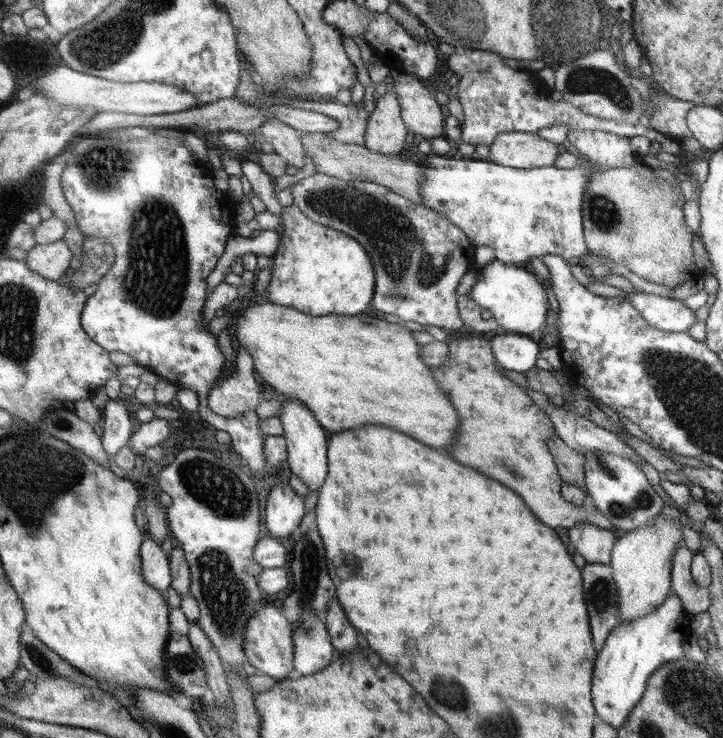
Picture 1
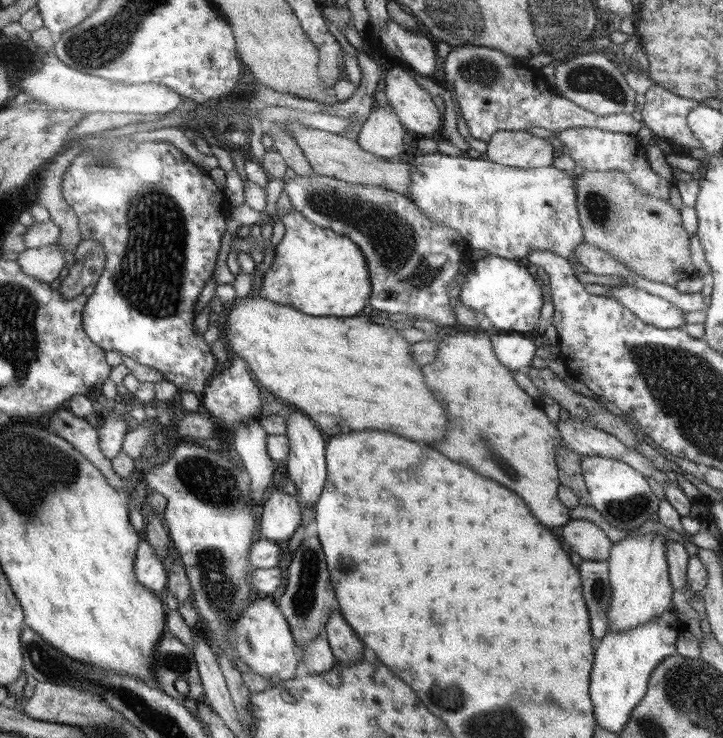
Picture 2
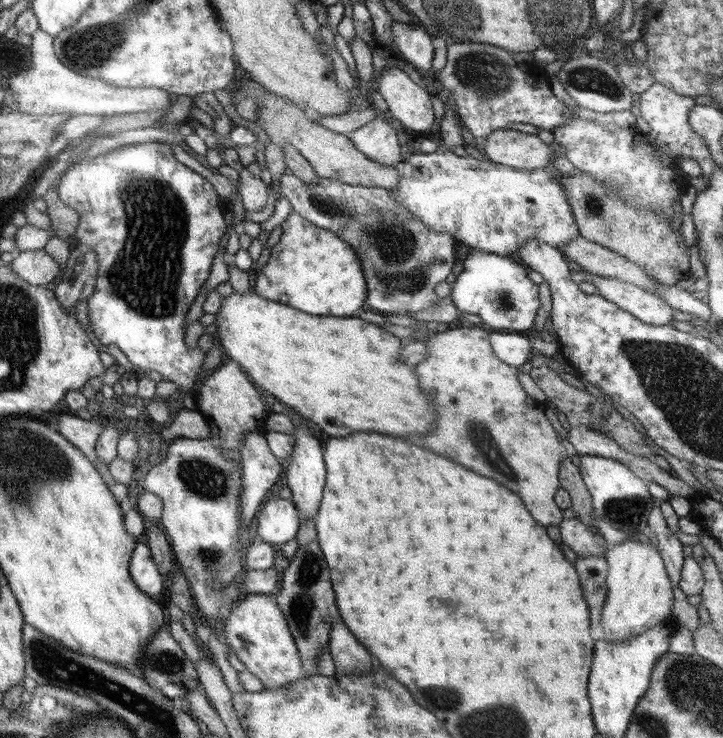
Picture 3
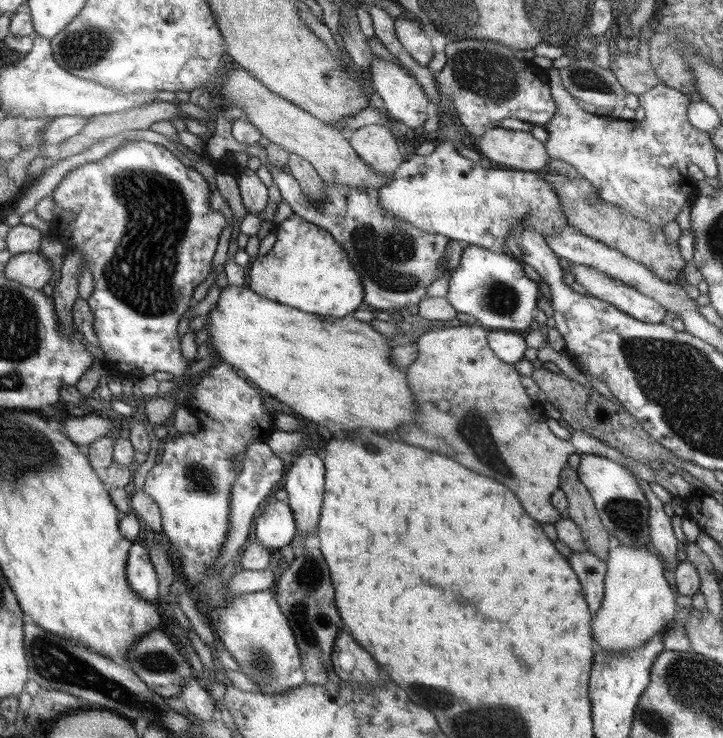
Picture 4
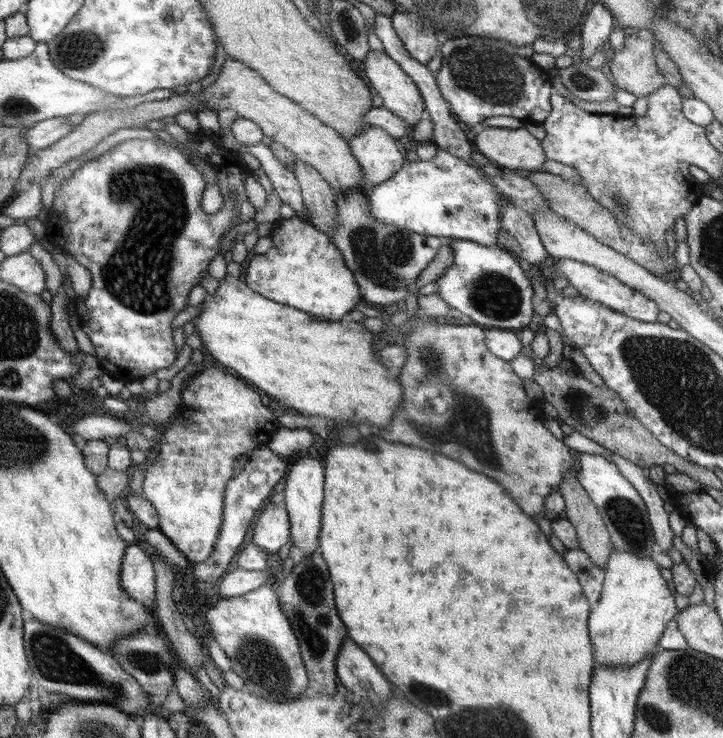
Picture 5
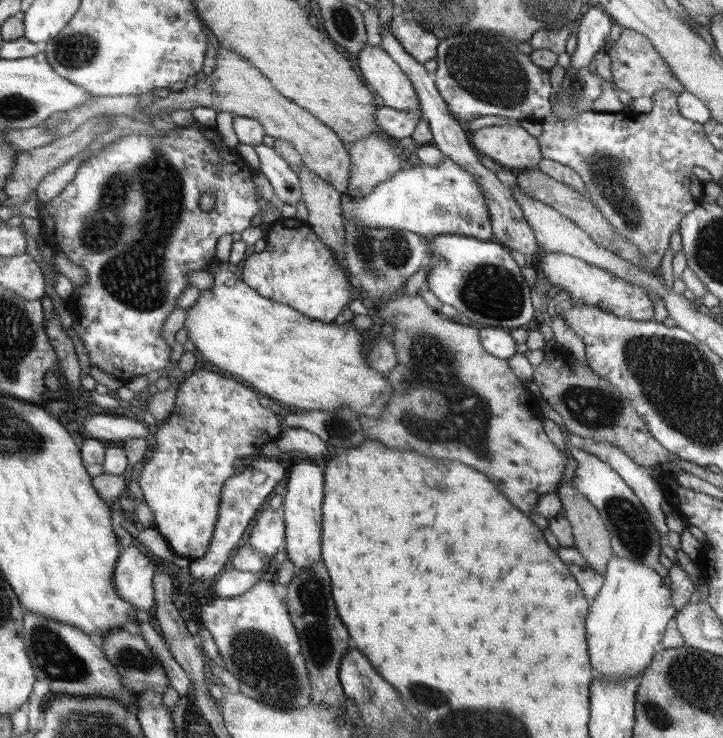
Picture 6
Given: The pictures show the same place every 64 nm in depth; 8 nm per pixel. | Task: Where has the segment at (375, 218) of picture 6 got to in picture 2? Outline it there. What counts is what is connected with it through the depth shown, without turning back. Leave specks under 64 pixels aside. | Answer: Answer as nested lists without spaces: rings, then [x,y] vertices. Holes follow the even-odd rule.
[[[440,152],[420,154],[410,160],[410,198],[425,215],[438,224],[449,226],[462,235],[473,250],[486,250],[499,258],[524,261],[530,252],[554,252],[573,261],[575,248],[584,243],[584,227],[577,211],[576,177],[554,166],[520,169],[501,166],[485,158],[448,156]]]

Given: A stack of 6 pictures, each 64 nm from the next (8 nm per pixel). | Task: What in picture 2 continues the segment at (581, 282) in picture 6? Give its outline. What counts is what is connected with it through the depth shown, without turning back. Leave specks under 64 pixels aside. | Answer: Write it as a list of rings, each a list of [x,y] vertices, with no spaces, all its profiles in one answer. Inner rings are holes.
[[[628,281],[624,285],[609,288],[612,298],[616,298],[628,310],[632,310],[642,322],[650,326],[660,327],[662,330],[675,329],[686,324],[681,309],[672,305],[658,295],[642,290]]]

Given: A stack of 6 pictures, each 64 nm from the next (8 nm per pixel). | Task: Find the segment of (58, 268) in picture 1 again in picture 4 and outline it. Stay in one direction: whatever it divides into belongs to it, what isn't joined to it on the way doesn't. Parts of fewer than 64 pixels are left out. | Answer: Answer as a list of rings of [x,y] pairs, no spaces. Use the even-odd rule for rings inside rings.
[[[34,251],[18,255],[12,255],[10,261],[4,266],[4,274],[6,278],[15,280],[34,290],[40,290],[48,284],[48,280],[52,278],[52,262],[50,266],[46,264],[48,258],[40,258],[40,252]]]

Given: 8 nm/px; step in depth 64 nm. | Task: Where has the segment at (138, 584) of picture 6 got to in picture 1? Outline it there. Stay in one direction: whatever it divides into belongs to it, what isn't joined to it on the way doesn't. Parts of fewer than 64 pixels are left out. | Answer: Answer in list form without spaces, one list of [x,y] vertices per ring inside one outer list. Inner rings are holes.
[[[147,538],[141,546],[142,576],[146,584],[164,592],[172,585],[167,549],[168,546],[160,545],[152,538]]]

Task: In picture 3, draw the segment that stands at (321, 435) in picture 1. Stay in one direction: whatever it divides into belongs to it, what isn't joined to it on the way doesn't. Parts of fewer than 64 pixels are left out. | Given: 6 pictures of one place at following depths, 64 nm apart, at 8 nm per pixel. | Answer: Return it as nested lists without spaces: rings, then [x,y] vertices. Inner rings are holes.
[[[306,425],[295,427],[293,434],[295,448],[293,460],[286,465],[284,481],[292,492],[292,502],[298,509],[300,518],[313,518],[318,512],[322,492],[324,492],[324,460],[322,446],[312,436]]]

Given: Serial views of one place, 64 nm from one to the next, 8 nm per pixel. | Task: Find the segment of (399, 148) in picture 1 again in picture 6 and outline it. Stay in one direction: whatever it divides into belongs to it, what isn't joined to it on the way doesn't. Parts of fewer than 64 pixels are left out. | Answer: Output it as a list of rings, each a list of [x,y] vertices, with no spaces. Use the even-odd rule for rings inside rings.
[[[372,135],[349,146],[353,169],[350,171],[350,184],[347,195],[354,199],[367,196],[380,183],[390,180],[404,167],[399,158],[399,148],[391,139]]]

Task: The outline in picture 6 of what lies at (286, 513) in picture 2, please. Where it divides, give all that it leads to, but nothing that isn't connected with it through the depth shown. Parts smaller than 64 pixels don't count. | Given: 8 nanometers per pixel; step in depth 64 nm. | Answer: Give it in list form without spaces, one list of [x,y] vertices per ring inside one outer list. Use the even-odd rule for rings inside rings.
[[[264,510],[245,542],[250,543],[266,559],[282,550],[285,547],[285,517],[282,510]]]

